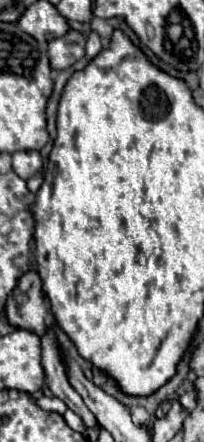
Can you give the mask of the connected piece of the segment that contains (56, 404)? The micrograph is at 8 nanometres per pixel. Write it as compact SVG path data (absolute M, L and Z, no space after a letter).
M39 396L39 398L35 400L35 404L37 404L39 408L43 408L43 410L59 412L59 414L63 414L63 412L67 410L67 406L65 406L59 398L55 398L55 396Z

